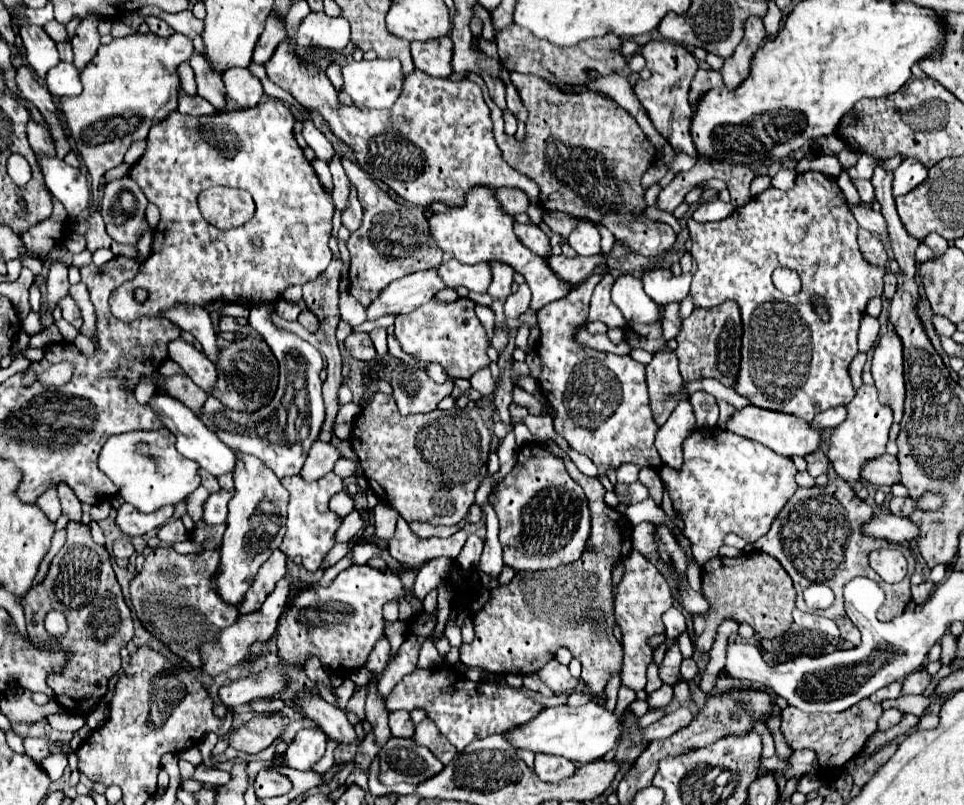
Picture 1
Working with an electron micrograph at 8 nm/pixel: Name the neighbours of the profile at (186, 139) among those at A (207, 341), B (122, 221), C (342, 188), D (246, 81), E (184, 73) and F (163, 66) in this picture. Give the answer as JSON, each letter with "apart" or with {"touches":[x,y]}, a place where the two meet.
{"A":{"touches":[183,306]},"B":{"touches":[139,188]},"C":{"touches":[332,200]},"D":{"touches":[252,106]},"E":"apart","F":{"touches":[158,122]}}

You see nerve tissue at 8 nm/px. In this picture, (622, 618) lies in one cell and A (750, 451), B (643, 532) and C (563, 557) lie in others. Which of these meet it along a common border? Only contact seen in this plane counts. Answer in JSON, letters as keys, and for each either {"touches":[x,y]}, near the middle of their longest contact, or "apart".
{"A":"apart","B":{"touches":[638,552]},"C":"apart"}

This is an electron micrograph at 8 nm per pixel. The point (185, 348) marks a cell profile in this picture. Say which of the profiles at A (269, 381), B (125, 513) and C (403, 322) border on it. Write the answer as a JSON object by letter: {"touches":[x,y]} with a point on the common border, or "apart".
{"A":{"touches":[217,378]},"B":"apart","C":"apart"}

